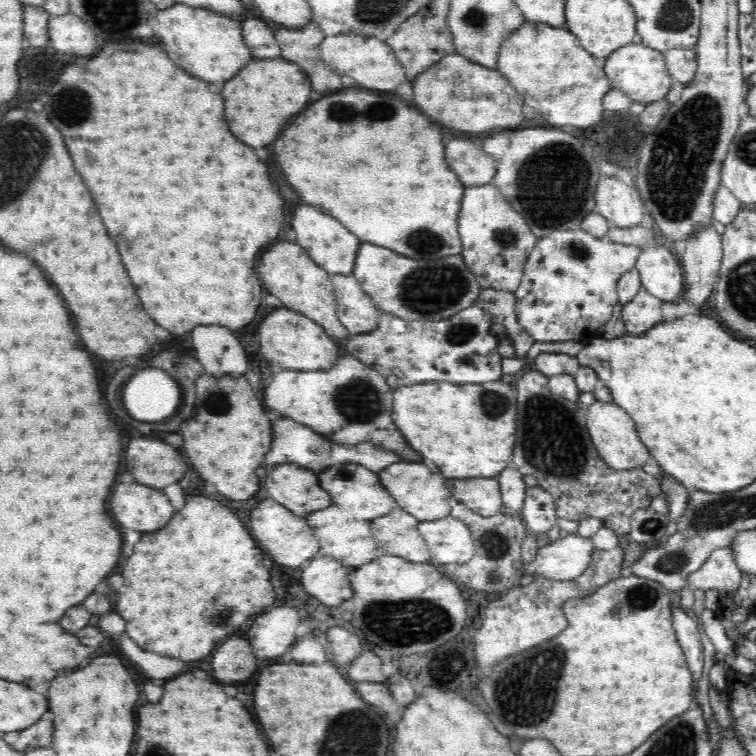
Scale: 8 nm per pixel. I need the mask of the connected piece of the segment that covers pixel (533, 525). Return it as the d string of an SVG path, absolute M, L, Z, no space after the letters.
M540 485L525 488L524 508L520 513L525 528L533 533L548 532L557 524L556 504Z

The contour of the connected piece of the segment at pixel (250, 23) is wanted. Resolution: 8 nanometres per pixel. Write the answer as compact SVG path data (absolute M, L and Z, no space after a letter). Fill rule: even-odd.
M248 18L241 22L242 36L254 59L273 59L281 56L274 33L262 20Z

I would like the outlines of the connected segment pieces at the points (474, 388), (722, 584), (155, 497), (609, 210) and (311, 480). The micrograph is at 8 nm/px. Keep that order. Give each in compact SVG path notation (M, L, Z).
M430 381L424 384L402 385L393 389L393 400L391 403L391 417L395 425L400 429L401 435L409 443L409 447L416 450L422 458L432 460L440 469L440 474L445 479L448 478L497 478L498 474L508 465L512 465L512 454L514 454L515 446L515 428L516 428L516 395L514 386L503 383L502 381L490 381L480 384L461 384L455 385L450 381Z
M730 545L713 550L699 569L688 578L692 591L698 588L704 591L716 588L722 593L722 590L732 590L739 585L741 571Z
M120 482L110 492L110 512L114 522L130 530L152 532L167 524L176 510L162 489Z
M615 175L600 176L595 184L595 210L606 217L610 227L628 228L633 225L649 224L650 218L636 186L628 186Z
M294 464L274 465L262 484L271 500L299 517L332 506L328 492L319 487L317 475Z

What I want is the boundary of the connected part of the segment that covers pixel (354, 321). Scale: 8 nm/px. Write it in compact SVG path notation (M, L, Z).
M353 274L331 275L335 290L335 311L350 336L373 331L383 312L375 307Z

